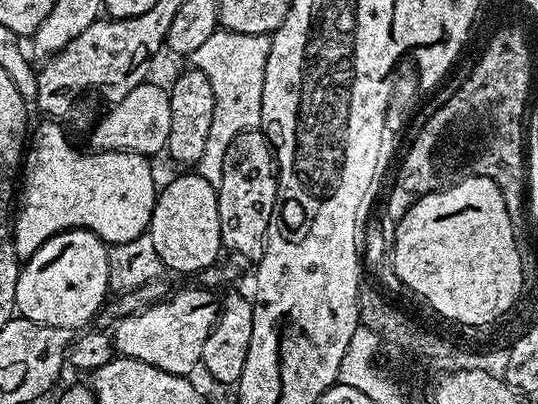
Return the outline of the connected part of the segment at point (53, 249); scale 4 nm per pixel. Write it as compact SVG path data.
M70 230L44 242L21 266L16 311L38 324L83 328L101 307L109 290L109 248L93 231Z

